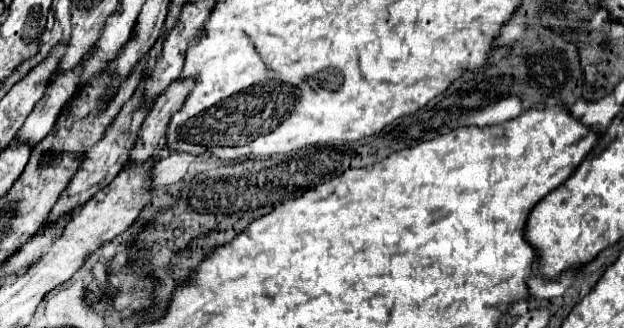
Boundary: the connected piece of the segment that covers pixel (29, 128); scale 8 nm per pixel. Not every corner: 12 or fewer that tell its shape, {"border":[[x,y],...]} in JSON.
{"border":[[76,70],[64,74],[34,106],[18,142],[34,148],[46,138],[76,86]]}

